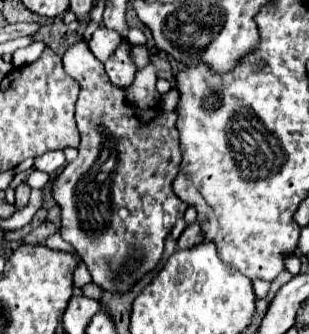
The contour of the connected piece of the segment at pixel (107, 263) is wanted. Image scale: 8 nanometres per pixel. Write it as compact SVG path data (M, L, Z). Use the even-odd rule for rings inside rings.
M83 38L73 44L61 60L65 72L81 86L75 112L77 128L81 132L79 156L63 168L53 184L53 196L63 210L61 236L79 252L97 286L109 292L127 292L139 278L159 264L167 234L187 210L187 204L177 198L171 188L181 162L179 132L175 128L177 112L165 112L161 106L143 110L129 104L125 98L127 90L109 82L103 62L93 58L93 52Z

